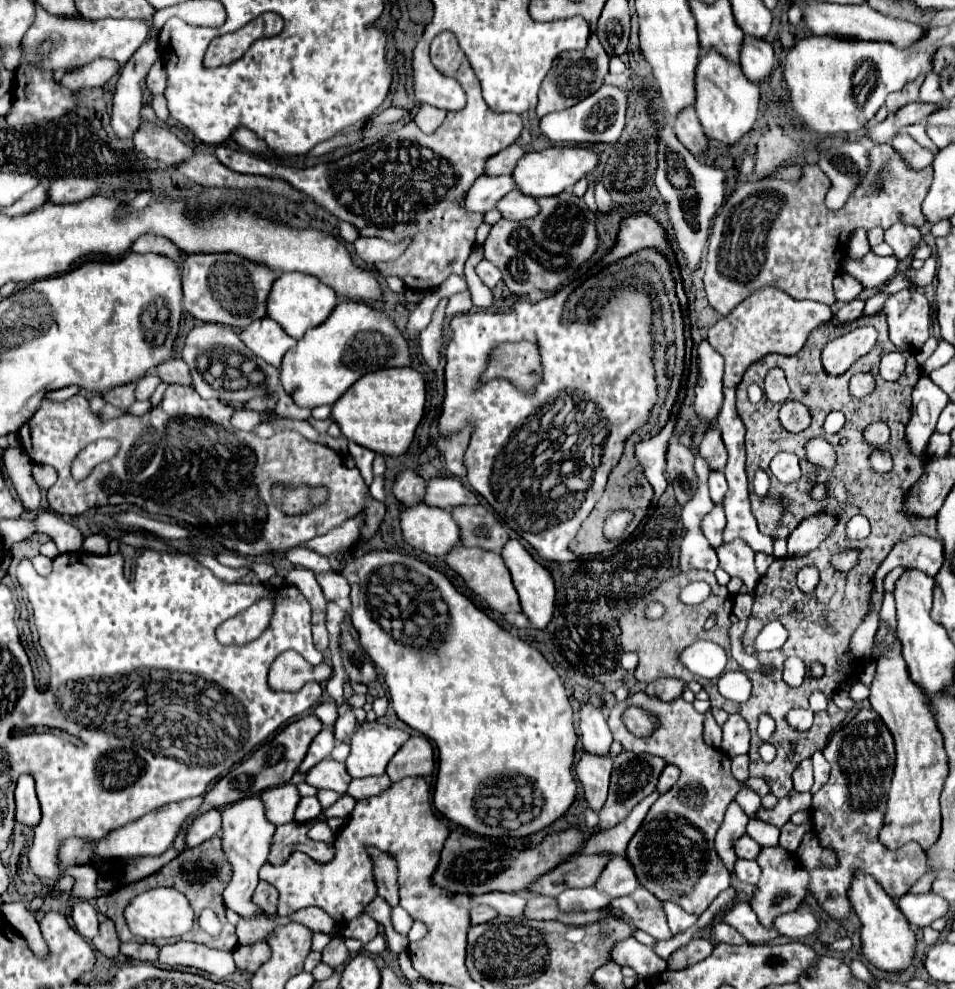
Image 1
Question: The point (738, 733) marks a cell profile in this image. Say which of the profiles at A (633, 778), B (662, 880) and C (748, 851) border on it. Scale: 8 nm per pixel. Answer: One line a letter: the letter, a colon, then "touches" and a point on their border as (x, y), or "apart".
A: apart
B: touches (725, 752)
C: apart

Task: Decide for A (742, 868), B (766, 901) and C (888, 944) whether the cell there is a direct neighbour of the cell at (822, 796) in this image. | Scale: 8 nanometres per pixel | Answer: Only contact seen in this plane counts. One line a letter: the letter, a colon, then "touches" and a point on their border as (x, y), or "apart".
A: apart
B: touches (808, 882)
C: touches (876, 882)

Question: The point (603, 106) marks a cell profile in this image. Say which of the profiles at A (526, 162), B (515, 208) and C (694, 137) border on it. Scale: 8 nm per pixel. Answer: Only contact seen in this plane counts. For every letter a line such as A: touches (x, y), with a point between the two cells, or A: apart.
A: touches (567, 143)
B: apart
C: apart

